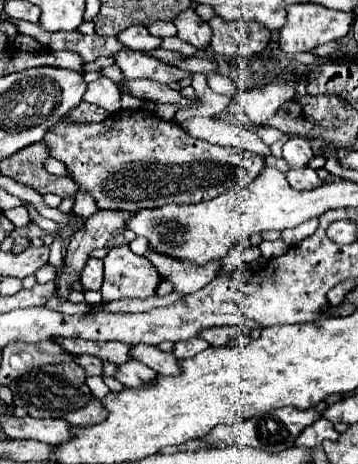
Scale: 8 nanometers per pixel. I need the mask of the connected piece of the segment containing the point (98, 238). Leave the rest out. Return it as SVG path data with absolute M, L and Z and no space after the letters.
M97 211L97 215L89 217L85 225L71 237L57 289L63 299L67 299L67 293L71 291L71 281L79 279L79 269L83 269L91 251L97 247L105 247L115 231L125 229L125 221L129 217L131 213L127 211Z

